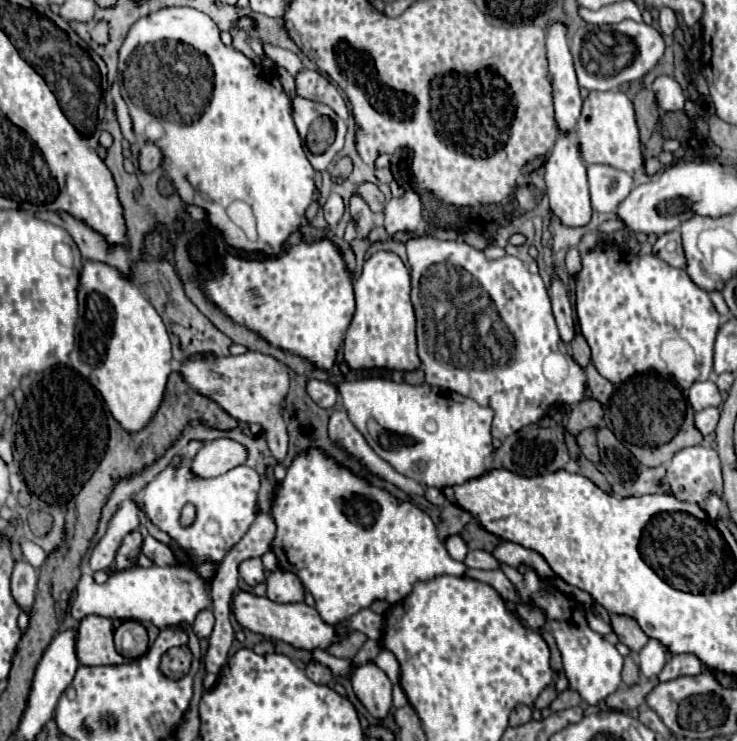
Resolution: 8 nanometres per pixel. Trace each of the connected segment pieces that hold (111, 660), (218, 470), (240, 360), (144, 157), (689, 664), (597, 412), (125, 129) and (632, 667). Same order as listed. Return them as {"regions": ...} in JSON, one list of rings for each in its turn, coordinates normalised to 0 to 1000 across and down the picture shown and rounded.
{"regions":[[[[119,830],[109,838],[106,849],[103,849],[103,884],[106,892],[111,897],[160,897],[168,895],[171,889],[155,876],[155,852],[157,852],[160,841],[149,838],[144,833],[133,833],[133,830]]],[[[290,592],[280,598],[261,622],[261,636],[271,644],[301,641],[328,625],[334,625],[336,609],[318,592]]],[[[336,474],[323,482],[299,482],[290,487],[263,479],[247,493],[244,501],[258,522],[293,541],[318,565],[328,571],[350,571],[374,625],[385,625],[391,611],[391,582],[383,547],[391,530],[391,495],[383,487],[350,474]]],[[[195,190],[190,198],[190,225],[195,233],[214,228],[220,220],[220,204],[206,190]]],[[[925,881],[925,884],[912,884],[904,892],[893,916],[909,919],[909,916],[917,916],[917,914],[925,914],[925,911],[947,911],[950,906],[953,906],[953,892],[939,881]]],[[[792,538],[792,541],[787,541],[776,552],[768,582],[773,582],[776,587],[784,587],[792,579],[809,576],[817,568],[817,563],[820,563],[820,552],[817,552],[814,541],[809,541],[809,538]]],[[[155,115],[152,120],[152,131],[155,131],[155,139],[157,139],[157,158],[160,158],[160,166],[163,166],[163,174],[166,174],[166,182],[182,196],[187,190],[182,174],[179,174],[179,161],[176,161],[176,152],[174,152],[174,144],[163,128],[163,117]]],[[[849,887],[849,889],[847,889],[844,919],[847,919],[849,924],[858,924],[858,922],[863,922],[866,916],[868,916],[868,903],[866,903],[866,897],[863,897],[860,887]]]]}

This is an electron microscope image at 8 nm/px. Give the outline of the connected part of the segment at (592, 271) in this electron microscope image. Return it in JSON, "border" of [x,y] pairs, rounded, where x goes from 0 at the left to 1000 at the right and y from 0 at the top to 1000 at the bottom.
{"border":[[[820,331],[817,336],[801,336],[790,344],[790,363],[782,368],[782,422],[790,452],[803,471],[803,490],[817,509],[833,520],[858,509],[860,503],[893,501],[901,503],[896,482],[896,463],[904,457],[928,457],[944,476],[944,493],[950,501],[947,514],[961,514],[966,506],[966,474],[969,457],[977,441],[977,425],[966,412],[961,395],[939,382],[928,363],[917,363],[890,344],[866,344],[841,331]]]}

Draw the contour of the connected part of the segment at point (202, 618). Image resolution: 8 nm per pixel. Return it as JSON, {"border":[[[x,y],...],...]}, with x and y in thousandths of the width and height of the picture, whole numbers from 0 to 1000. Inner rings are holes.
{"border":[[[288,825],[269,827],[269,833],[263,838],[263,854],[269,857],[269,862],[282,862],[288,857],[288,849],[290,849],[290,830],[288,830]]]}

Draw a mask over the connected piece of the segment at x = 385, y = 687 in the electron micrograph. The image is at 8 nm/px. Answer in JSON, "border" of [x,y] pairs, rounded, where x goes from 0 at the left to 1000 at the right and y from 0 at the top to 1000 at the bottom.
{"border":[[[505,892],[491,895],[480,903],[478,930],[505,968],[521,970],[532,954],[532,922],[524,908]]]}

